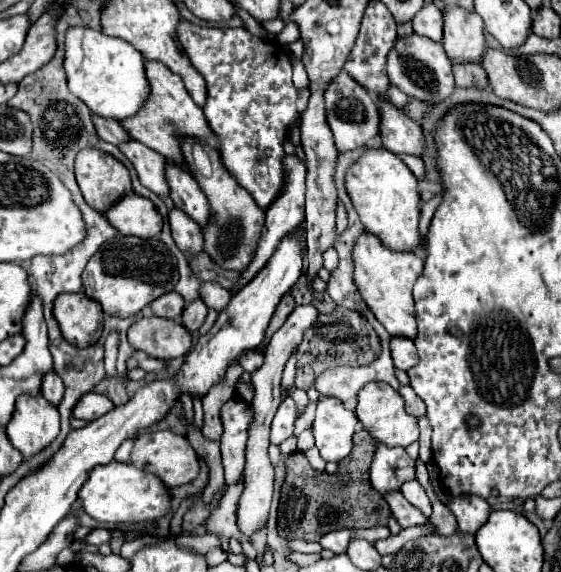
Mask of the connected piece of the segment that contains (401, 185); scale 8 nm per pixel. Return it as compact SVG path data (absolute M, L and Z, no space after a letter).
M368 149L346 173L346 189L368 233L376 235L392 251L418 253L424 245L420 235L420 191L418 179L406 163L388 149Z

